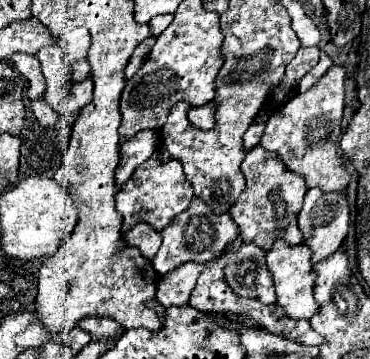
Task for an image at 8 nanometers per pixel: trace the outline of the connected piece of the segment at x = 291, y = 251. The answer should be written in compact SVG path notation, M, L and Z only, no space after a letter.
M276 240L272 244L272 248L266 250L266 264L268 264L268 270L274 276L278 306L294 320L314 316L314 312L318 312L318 304L316 304L314 296L312 296L314 274L310 274L310 268L312 268L310 250L306 246L286 244L286 240Z

